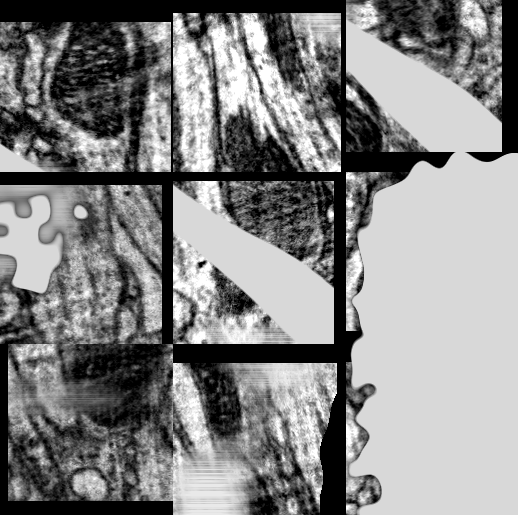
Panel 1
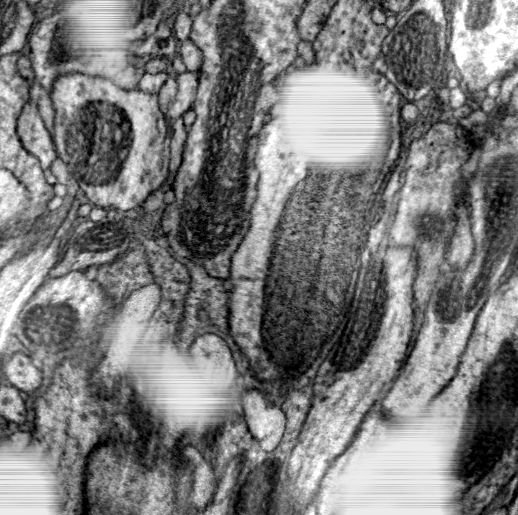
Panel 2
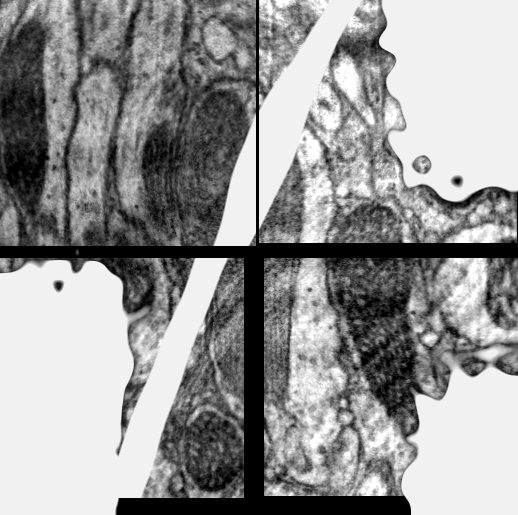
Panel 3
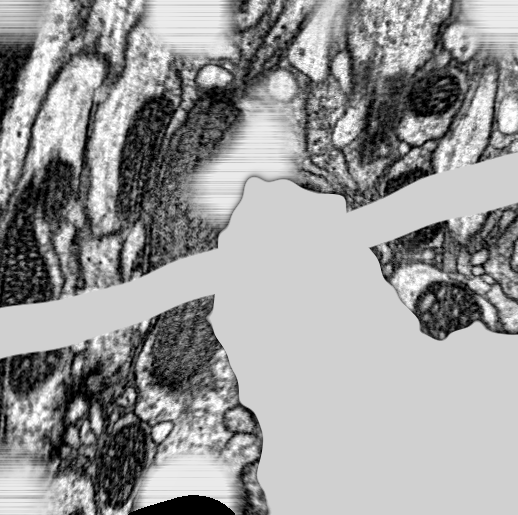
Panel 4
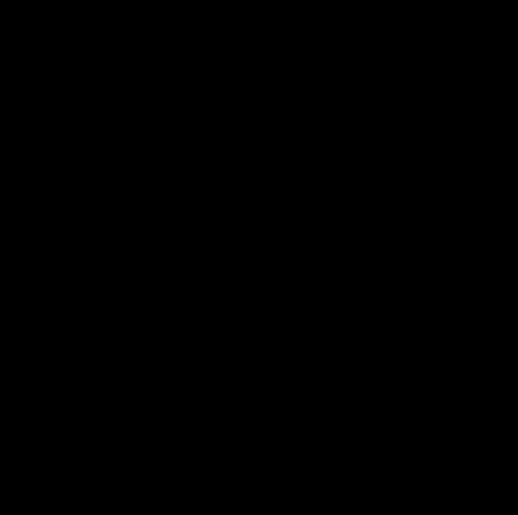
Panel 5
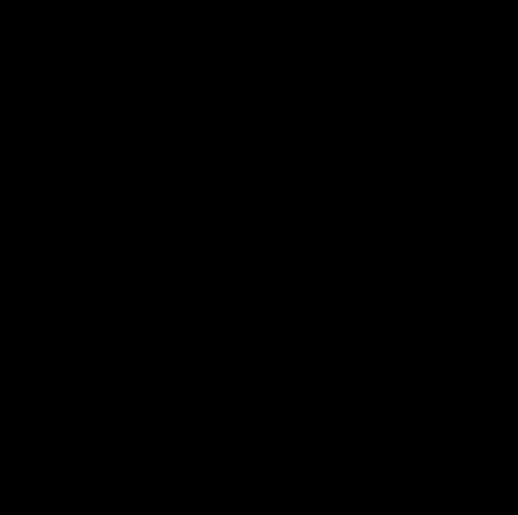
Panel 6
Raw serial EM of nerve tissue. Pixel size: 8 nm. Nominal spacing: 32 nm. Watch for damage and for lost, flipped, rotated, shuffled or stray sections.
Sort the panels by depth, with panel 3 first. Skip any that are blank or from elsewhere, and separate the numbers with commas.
3, 2, 4, 1

